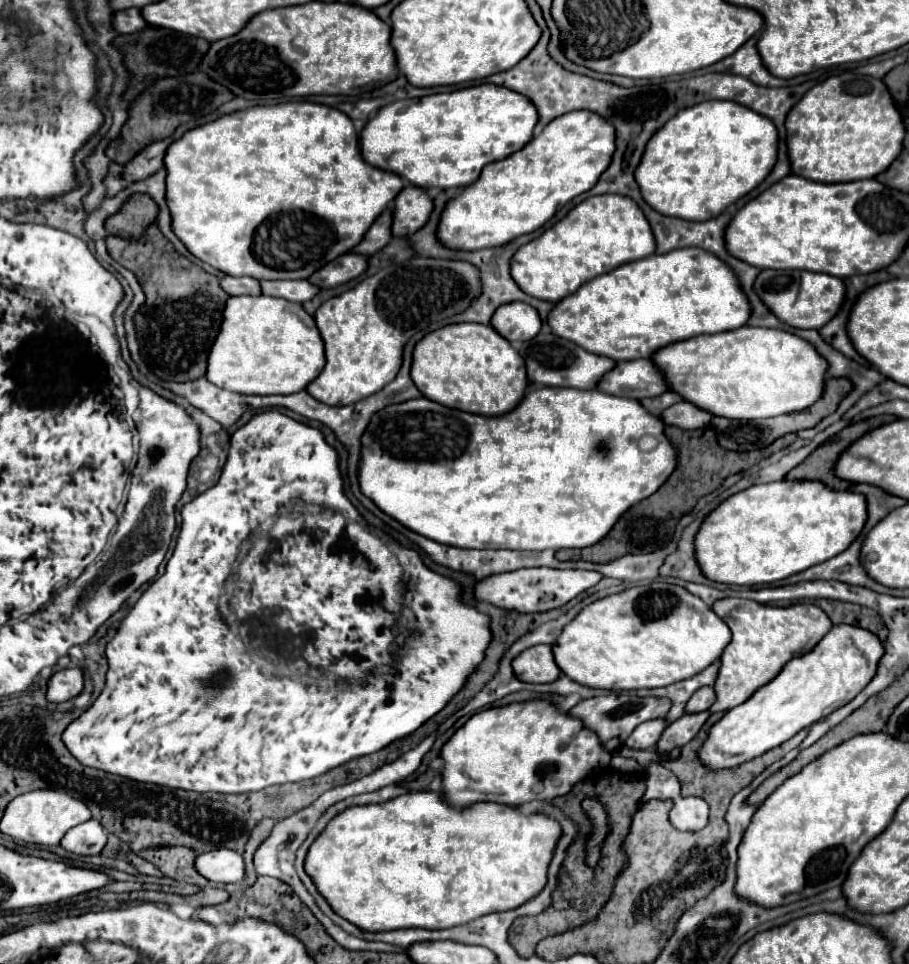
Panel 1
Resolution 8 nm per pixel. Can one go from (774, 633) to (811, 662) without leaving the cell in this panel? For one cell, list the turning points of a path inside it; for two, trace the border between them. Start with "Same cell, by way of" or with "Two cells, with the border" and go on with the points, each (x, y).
Two cells, with the border (738, 706), (750, 699), (760, 687), (772, 681), (794, 657), (801, 657), (812, 651), (833, 625)

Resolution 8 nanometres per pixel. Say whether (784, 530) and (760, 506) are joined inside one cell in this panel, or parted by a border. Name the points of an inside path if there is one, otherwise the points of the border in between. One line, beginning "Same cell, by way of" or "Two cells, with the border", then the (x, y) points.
Same cell, by way of (774, 515)

